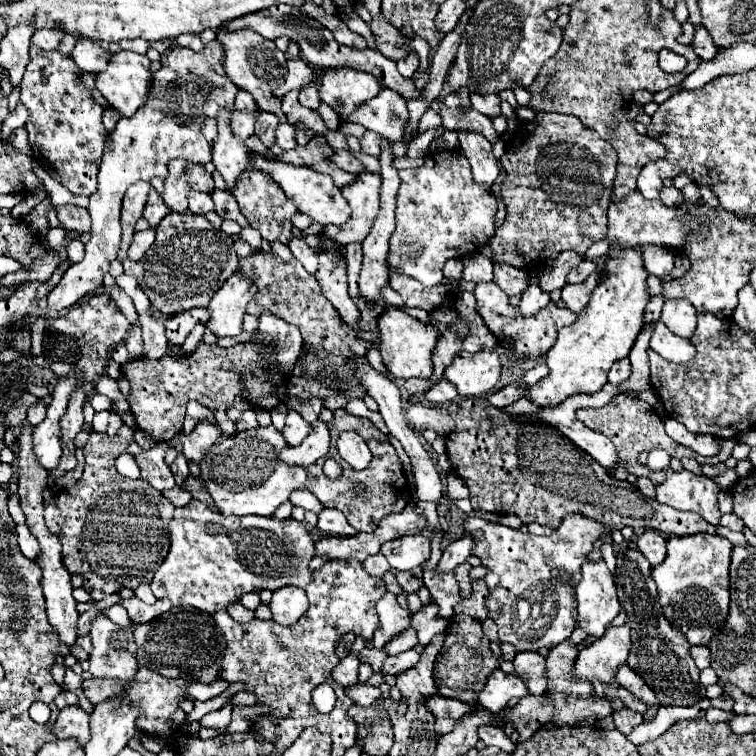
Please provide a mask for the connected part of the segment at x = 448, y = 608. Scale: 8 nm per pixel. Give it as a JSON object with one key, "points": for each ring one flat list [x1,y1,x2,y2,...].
{"points":[[425,569,423,571,423,585,429,589,431,599,439,605,439,617,443,619,451,619,451,615,455,613,455,605,461,601,459,597,459,585,455,581,453,573,445,573,443,577,439,577,439,573]]}

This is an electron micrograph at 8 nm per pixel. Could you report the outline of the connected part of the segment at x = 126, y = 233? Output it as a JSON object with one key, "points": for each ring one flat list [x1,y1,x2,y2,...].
{"points":[[141,181,141,183,135,183,127,189,125,193,125,199,123,199,123,209,121,209,121,227,123,227,123,243,121,243,121,249,119,249,119,255,117,259,123,261,127,259,127,251,129,251,129,245,133,241,133,233,135,233,135,223,139,221,141,213,143,213,143,207,147,203,147,193,149,193,149,183]]}

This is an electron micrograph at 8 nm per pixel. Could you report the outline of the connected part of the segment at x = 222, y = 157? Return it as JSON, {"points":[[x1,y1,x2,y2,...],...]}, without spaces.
{"points":[[217,125,217,133,219,137,213,145,213,163,223,175,226,189,231,191,231,185,235,185,239,173,247,169,247,147,233,135,231,125]]}

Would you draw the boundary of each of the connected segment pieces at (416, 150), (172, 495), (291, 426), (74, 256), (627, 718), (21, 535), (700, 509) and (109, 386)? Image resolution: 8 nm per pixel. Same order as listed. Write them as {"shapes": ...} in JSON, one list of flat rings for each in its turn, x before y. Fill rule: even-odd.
{"shapes":[[[439,126,437,129,431,129,417,135,410,143,407,151,407,156,412,159,423,157,428,154,426,148,429,147,433,139,443,135,445,130]],[[175,487,175,489,171,489,171,491,163,491,163,495,165,495,175,507,183,507,183,505,187,505,187,503,191,501,191,493,185,491,183,487]],[[289,411,287,423,285,423,281,435,283,435,283,439,287,441,287,445,293,447,293,445,299,445,299,443,307,437,309,427,311,427,311,425,309,425,297,411]],[[79,239,71,241,71,243,67,245,67,253,69,253,69,261,71,261,71,263,81,261,81,259,83,259,83,243,81,243]],[[617,709,617,711,613,713,613,721,615,721,615,727,617,727,623,735,629,735,635,725,643,723,643,715,637,713,637,711,631,711,631,709]],[[17,525,15,527,17,533,17,541,19,541,19,549,27,559,35,559,39,553,39,541,35,541,35,537,31,535,31,531,27,529,27,525]],[[689,471,667,473,665,483,657,485,657,501,679,511,695,511,707,523,719,525,721,511,717,507,719,487,709,477,699,477]],[[107,375,99,377,99,381,95,385,95,391,101,393,101,395,107,395,111,401,125,401,125,397,123,397,117,381,111,379,111,377,107,377]]]}

